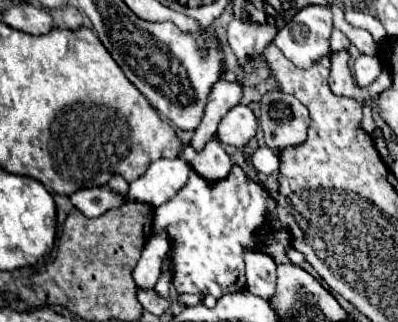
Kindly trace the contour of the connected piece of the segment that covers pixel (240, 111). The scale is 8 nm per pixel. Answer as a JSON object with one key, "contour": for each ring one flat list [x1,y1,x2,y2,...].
{"contour":[[235,105,219,123,217,137,223,145,243,149,257,131,257,119,245,105]]}

